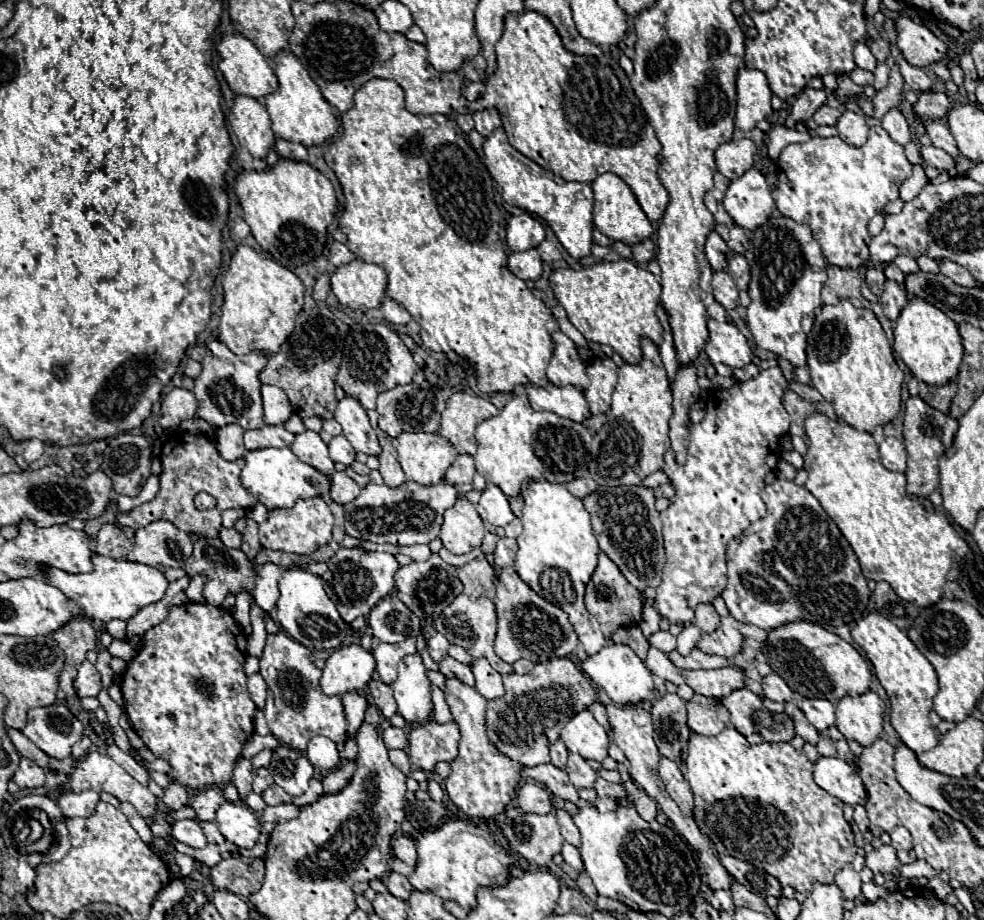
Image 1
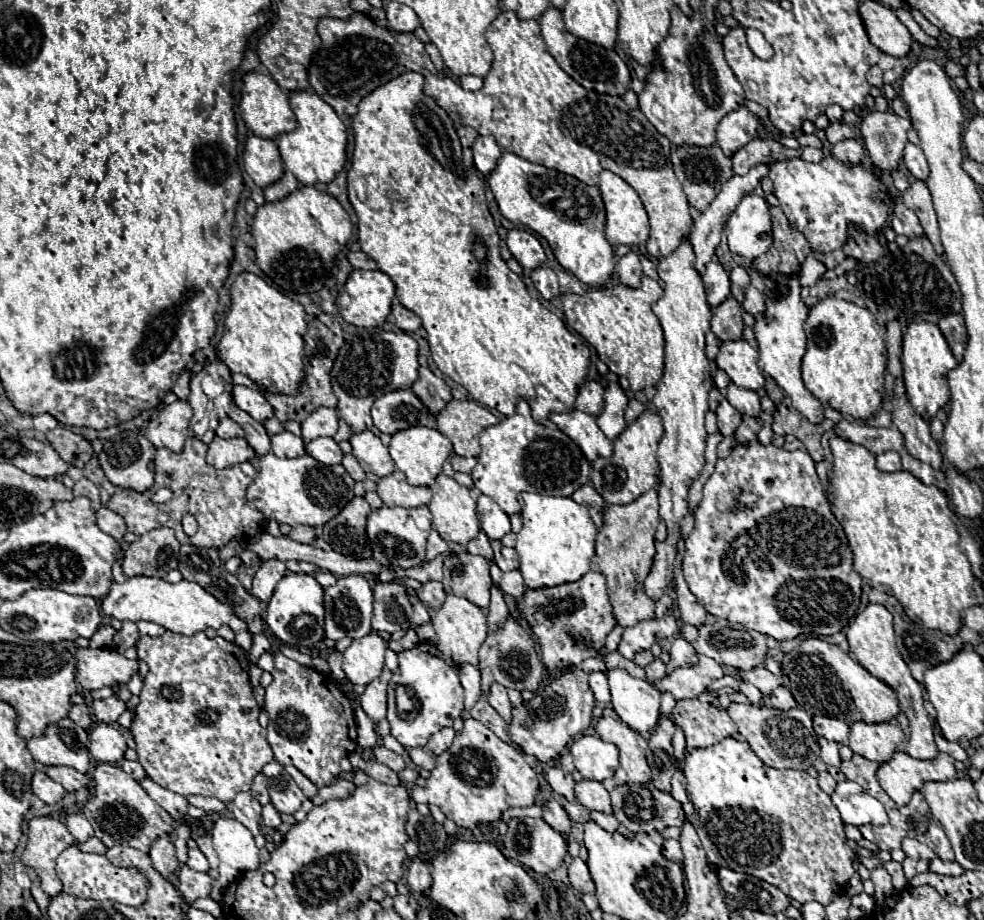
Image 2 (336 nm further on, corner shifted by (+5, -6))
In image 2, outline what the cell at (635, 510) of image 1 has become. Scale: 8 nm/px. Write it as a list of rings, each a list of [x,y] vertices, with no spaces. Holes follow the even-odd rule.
[[[644,492],[626,506],[608,506],[604,510],[604,526],[596,538],[596,566],[606,576],[608,596],[618,626],[628,628],[642,620],[654,618],[654,602],[644,594],[644,578],[654,558],[654,532],[658,528],[658,494]]]

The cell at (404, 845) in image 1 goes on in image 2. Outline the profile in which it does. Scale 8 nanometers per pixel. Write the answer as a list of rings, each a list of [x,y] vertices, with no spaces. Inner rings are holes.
[[[414,858],[408,862],[408,876],[406,876],[406,882],[408,886],[414,890],[414,892],[428,892],[430,890],[430,868],[426,862]]]

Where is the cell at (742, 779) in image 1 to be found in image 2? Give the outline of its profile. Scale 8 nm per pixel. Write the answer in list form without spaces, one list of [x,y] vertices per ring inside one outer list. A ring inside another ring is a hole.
[[[724,738],[722,742],[710,746],[710,748],[696,748],[696,750],[690,750],[686,754],[686,760],[684,760],[684,768],[682,768],[684,776],[686,776],[686,792],[688,792],[688,798],[690,802],[694,804],[696,808],[696,814],[698,814],[698,836],[700,836],[700,842],[708,854],[708,860],[714,864],[714,866],[724,866],[724,868],[730,868],[734,872],[740,872],[744,870],[744,874],[750,874],[750,876],[756,876],[776,888],[780,888],[788,898],[792,900],[798,900],[800,904],[806,904],[810,900],[816,900],[820,904],[830,904],[838,894],[844,892],[850,876],[854,874],[854,868],[852,868],[852,860],[854,860],[854,850],[846,844],[846,834],[844,834],[844,822],[840,818],[840,812],[836,810],[836,806],[832,804],[830,796],[818,786],[818,780],[812,778],[808,772],[800,772],[800,770],[776,770],[776,768],[770,768],[766,766],[750,748],[748,742],[740,742],[736,738]]]

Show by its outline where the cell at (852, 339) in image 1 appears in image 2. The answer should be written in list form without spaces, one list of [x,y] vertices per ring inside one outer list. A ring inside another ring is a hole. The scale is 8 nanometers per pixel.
[[[826,296],[814,308],[810,308],[808,318],[804,322],[804,330],[808,336],[806,354],[802,358],[802,380],[806,388],[822,402],[842,412],[844,416],[854,416],[860,420],[870,418],[880,410],[884,396],[884,372],[886,372],[886,344],[884,330],[878,326],[876,316],[862,306],[856,306],[846,300],[838,300],[834,296]]]

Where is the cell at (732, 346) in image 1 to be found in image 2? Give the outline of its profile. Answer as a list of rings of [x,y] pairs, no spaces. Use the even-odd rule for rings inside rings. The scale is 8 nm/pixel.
[[[746,340],[724,342],[720,346],[716,364],[740,388],[746,388],[746,390],[764,388],[766,380],[758,368],[758,350],[754,350]]]

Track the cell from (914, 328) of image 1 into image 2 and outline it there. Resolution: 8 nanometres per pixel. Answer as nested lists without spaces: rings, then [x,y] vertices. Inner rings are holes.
[[[920,322],[920,324],[910,324],[904,332],[904,352],[902,352],[902,366],[904,366],[904,382],[906,382],[906,392],[908,400],[914,406],[926,422],[930,422],[936,412],[950,400],[950,388],[946,382],[948,370],[958,366],[956,358],[952,356],[946,338],[942,336],[940,328],[930,322]]]

